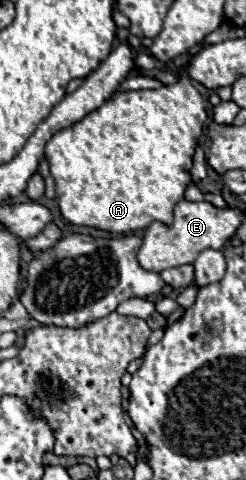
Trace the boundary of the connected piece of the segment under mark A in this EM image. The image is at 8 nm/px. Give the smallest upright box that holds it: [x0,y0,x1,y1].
[45,80,208,234]

